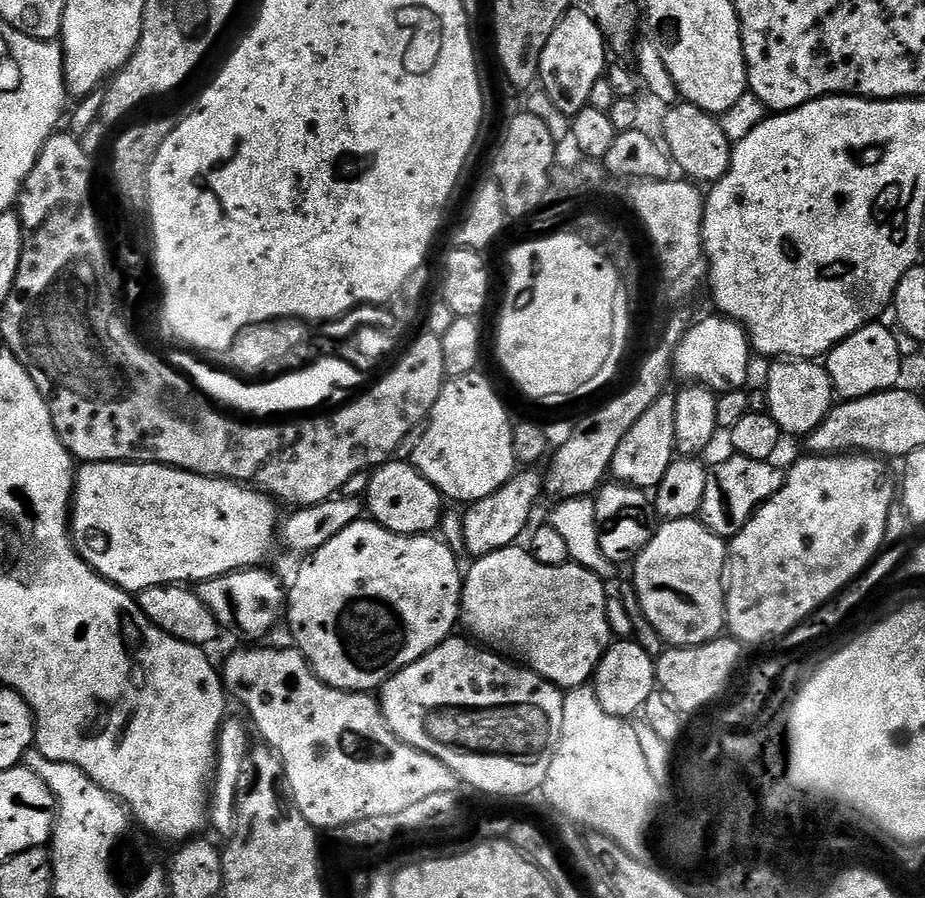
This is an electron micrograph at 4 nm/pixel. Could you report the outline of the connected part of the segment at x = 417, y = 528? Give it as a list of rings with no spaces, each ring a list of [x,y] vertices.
[[[393,458],[371,473],[366,493],[366,508],[371,519],[386,530],[403,536],[435,533],[441,527],[440,503],[440,491],[419,470],[413,468],[411,463]]]

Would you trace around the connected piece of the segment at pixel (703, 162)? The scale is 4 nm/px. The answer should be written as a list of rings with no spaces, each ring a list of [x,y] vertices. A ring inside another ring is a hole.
[[[677,102],[667,109],[664,116],[664,140],[666,149],[673,165],[680,168],[689,181],[700,186],[711,186],[728,172],[732,161],[733,141],[722,134],[719,119],[713,113],[702,110],[687,102]]]

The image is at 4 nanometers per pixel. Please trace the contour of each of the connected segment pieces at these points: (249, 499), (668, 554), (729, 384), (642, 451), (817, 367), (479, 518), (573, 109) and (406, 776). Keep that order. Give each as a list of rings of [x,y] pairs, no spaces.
[[[102,462],[79,465],[76,491],[72,494],[70,535],[76,553],[99,576],[129,594],[163,584],[187,585],[189,582],[213,580],[241,568],[265,563],[272,539],[278,536],[277,501],[263,491],[243,483],[183,472],[155,462]]]
[[[699,519],[665,520],[653,531],[650,542],[634,561],[636,600],[649,626],[665,640],[665,645],[698,646],[717,639],[725,631],[727,559],[725,537],[715,536]]]
[[[711,315],[697,324],[693,323],[672,353],[675,375],[680,375],[684,382],[711,388],[717,394],[744,388],[748,380],[748,363],[754,360],[748,333],[738,322],[729,320],[726,316]]]
[[[675,395],[660,396],[654,402],[654,406],[650,406],[650,410],[646,410],[646,414],[642,414],[642,418],[638,418],[638,422],[630,426],[630,430],[626,430],[626,438],[622,438],[622,442],[618,442],[618,450],[614,450],[610,469],[613,481],[641,490],[655,490],[660,485],[666,470],[670,470],[677,455],[674,438],[675,405]]]
[[[780,358],[768,372],[768,415],[778,422],[781,433],[807,437],[828,416],[834,406],[832,379],[827,367],[816,360],[789,360]]]
[[[520,470],[490,498],[482,498],[477,504],[467,505],[463,513],[464,549],[472,558],[479,558],[497,552],[503,548],[513,547],[520,535],[529,531],[533,523],[532,511],[536,508],[536,499],[542,496],[542,476],[536,470]]]
[[[570,10],[558,22],[558,26],[554,26],[554,34],[550,34],[546,50],[542,50],[538,77],[539,87],[550,98],[550,102],[554,102],[560,113],[569,118],[577,116],[588,107],[594,82],[605,79],[610,64],[610,48],[596,20],[587,11],[576,11]]]
[[[289,646],[289,648],[244,648],[241,650],[241,652],[234,653],[233,656],[225,662],[224,668],[222,664],[222,679],[225,689],[227,689],[227,691],[231,693],[231,695],[233,692],[233,694],[236,695],[242,703],[244,703],[245,710],[248,711],[250,715],[252,715],[253,721],[251,720],[251,723],[254,725],[254,728],[254,723],[256,723],[257,730],[260,731],[262,735],[264,735],[263,743],[267,745],[267,747],[271,748],[277,756],[279,756],[280,763],[284,766],[284,774],[286,777],[287,787],[288,784],[290,787],[292,787],[292,798],[294,800],[294,802],[292,801],[293,807],[298,812],[300,812],[302,816],[306,818],[308,824],[315,828],[317,831],[323,832],[323,830],[333,830],[333,832],[336,832],[346,825],[354,824],[356,821],[366,819],[368,817],[392,816],[392,814],[400,814],[400,812],[404,812],[404,810],[406,810],[407,808],[411,808],[411,806],[414,806],[421,800],[429,798],[429,796],[432,794],[446,794],[447,792],[453,791],[453,789],[457,787],[458,781],[456,775],[452,773],[452,771],[450,771],[448,767],[445,766],[445,764],[443,764],[442,762],[438,762],[430,754],[426,754],[425,752],[419,752],[417,748],[411,748],[409,744],[403,744],[403,742],[401,742],[401,740],[399,740],[395,736],[395,734],[390,730],[390,726],[388,725],[388,723],[384,721],[384,716],[382,715],[382,713],[380,713],[379,703],[377,703],[377,701],[373,699],[371,695],[362,692],[343,692],[342,690],[338,690],[337,688],[331,688],[329,684],[322,683],[319,678],[316,677],[316,673],[313,672],[311,666],[308,665],[308,659],[306,659],[306,657],[301,654],[300,649],[295,646]]]

